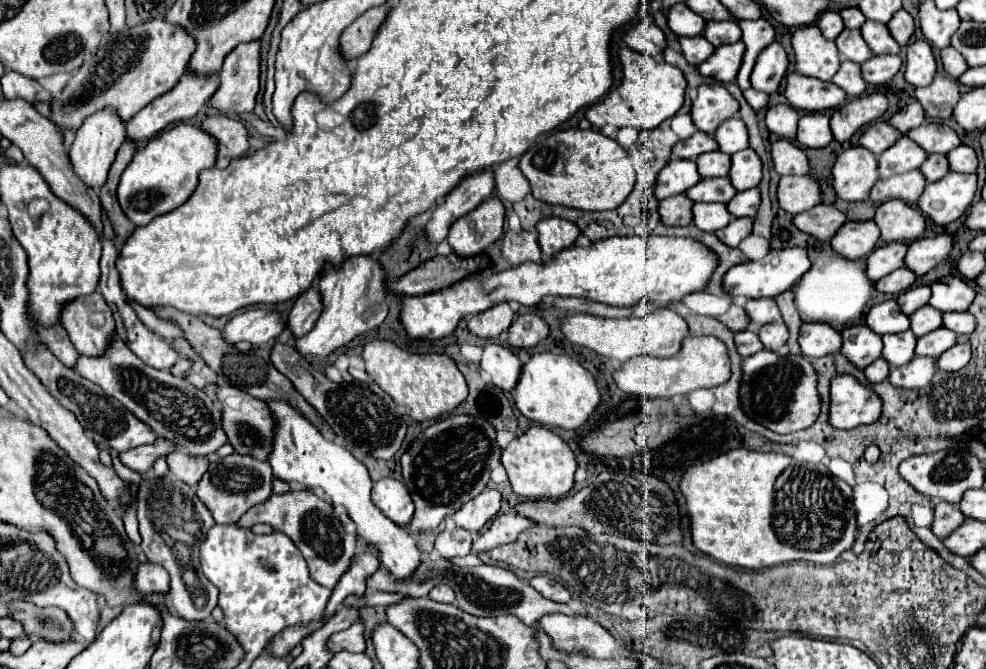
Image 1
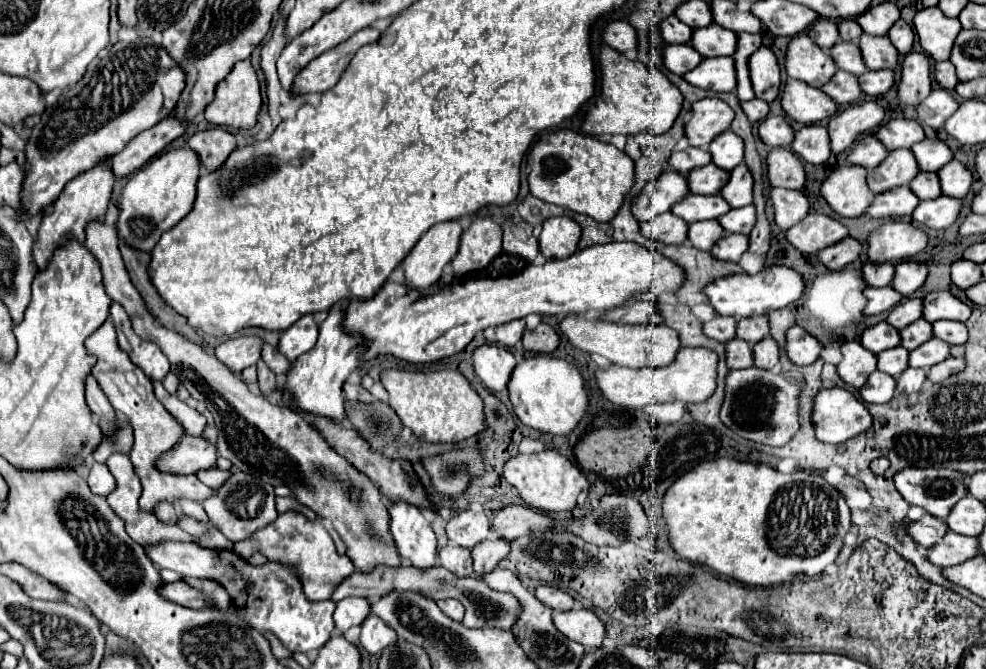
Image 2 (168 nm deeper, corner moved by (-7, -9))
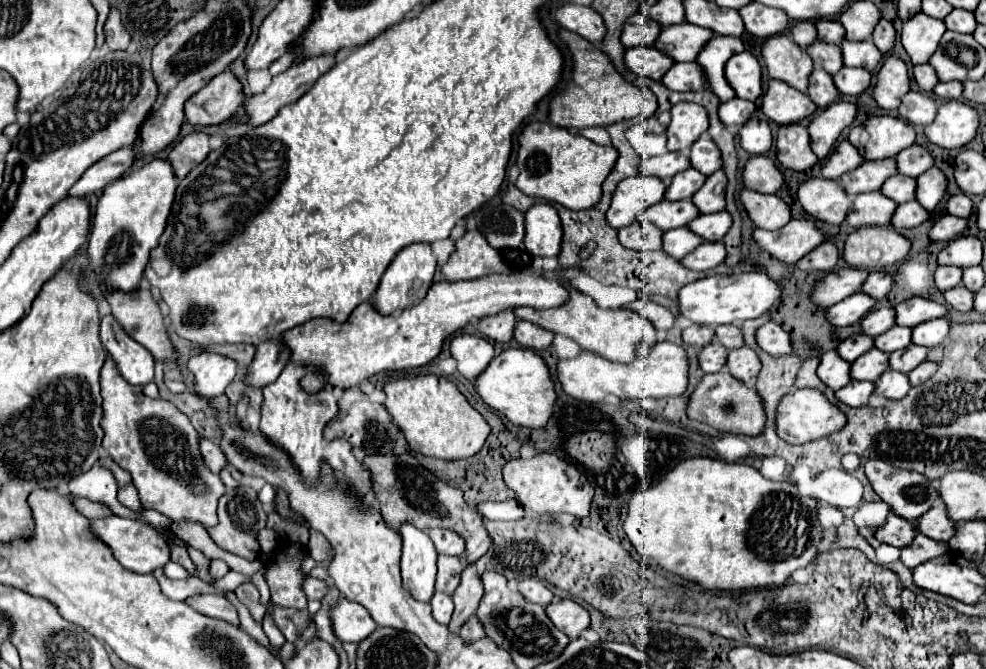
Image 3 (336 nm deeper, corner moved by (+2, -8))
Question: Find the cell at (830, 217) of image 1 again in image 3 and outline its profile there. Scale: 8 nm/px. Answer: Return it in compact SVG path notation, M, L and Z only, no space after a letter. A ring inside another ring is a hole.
M790 219L778 231L754 229L752 237L762 249L784 263L798 263L798 259L826 241L826 235L812 219Z

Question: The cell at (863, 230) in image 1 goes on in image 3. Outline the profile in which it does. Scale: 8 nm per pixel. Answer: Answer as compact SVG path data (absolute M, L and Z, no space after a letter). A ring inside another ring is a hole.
M824 241L822 245L818 245L818 249L804 255L796 265L804 271L826 271L828 273L838 263L838 257L840 257L838 247L830 241Z

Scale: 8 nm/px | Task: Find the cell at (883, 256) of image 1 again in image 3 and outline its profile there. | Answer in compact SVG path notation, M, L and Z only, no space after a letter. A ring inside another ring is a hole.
M846 267L840 271L832 271L820 283L816 283L816 287L812 291L812 301L818 307L828 309L830 305L858 293L862 289L866 277L868 277L866 269Z

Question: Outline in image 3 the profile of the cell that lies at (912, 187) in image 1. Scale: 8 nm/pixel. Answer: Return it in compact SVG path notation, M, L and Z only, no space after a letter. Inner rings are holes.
M880 191L862 193L854 197L854 205L848 213L848 223L852 227L864 225L890 225L890 219L896 211L896 203L890 197L884 197Z

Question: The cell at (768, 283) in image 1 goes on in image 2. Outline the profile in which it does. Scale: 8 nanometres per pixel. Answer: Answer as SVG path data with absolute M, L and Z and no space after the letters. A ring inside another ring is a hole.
M769 266L759 274L733 274L713 280L703 288L709 304L713 306L717 316L733 316L733 318L749 318L761 316L773 310L781 310L793 304L803 294L803 278L793 268L787 266Z

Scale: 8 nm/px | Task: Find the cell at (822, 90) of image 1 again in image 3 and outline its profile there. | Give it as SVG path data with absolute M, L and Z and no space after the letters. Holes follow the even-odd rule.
M776 79L768 81L768 91L762 99L762 111L778 125L798 123L806 117L812 117L816 109L818 105L798 89Z

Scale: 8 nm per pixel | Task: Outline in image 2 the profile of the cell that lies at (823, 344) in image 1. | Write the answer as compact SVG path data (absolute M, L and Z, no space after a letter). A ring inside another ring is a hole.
M791 326L791 330L787 330L785 352L793 364L797 366L813 364L819 358L821 350L823 346L811 334L807 334L801 326Z

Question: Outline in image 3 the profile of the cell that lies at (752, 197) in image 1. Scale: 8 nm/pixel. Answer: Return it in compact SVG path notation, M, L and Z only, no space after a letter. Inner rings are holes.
M718 211L710 215L698 215L688 229L698 233L704 241L722 241L732 227L732 215L728 211Z

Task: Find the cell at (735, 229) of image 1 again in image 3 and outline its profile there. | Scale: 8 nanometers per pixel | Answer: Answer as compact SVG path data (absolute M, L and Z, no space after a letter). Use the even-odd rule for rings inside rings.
M704 241L680 263L694 271L706 271L706 269L714 269L724 259L726 259L726 245L722 241L710 241L710 243Z

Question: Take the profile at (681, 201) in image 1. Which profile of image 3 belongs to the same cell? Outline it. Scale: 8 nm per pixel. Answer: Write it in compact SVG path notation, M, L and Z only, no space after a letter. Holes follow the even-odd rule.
M640 221L618 229L620 243L624 247L636 249L636 251L662 249L662 235L664 235L664 231L658 229L656 225L648 225L648 223L640 223Z

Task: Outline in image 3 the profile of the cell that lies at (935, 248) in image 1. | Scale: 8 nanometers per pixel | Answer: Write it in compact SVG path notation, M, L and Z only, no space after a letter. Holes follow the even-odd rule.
M872 271L866 279L866 285L862 285L864 293L870 293L874 299L884 299L894 285L894 277L884 271Z

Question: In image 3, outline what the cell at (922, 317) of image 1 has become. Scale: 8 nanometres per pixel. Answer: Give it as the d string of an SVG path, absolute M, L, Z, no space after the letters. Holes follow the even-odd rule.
M894 325L890 331L882 333L876 337L876 347L880 351L886 351L886 353L892 353L892 351L898 351L898 349L904 349L912 343L912 327L900 327L900 325Z

